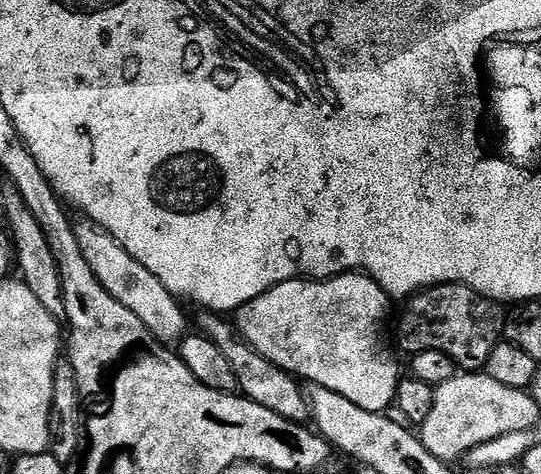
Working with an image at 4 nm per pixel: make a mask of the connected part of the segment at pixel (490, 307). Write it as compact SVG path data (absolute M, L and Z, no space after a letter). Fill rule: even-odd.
M432 285L421 289L405 305L408 306L400 317L399 348L404 348L408 355L427 349L442 351L444 355L450 355L461 370L480 371L493 354L494 347L505 340L505 306L465 285Z

